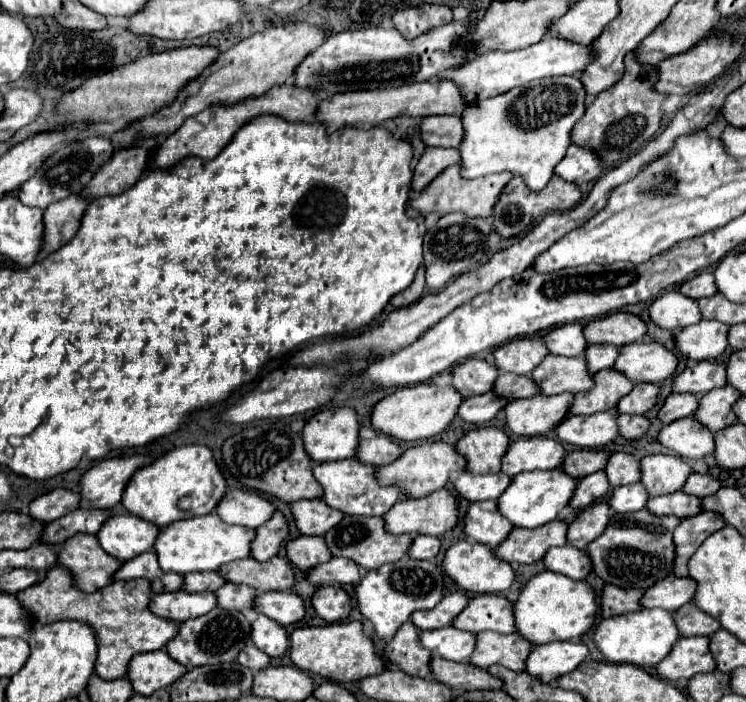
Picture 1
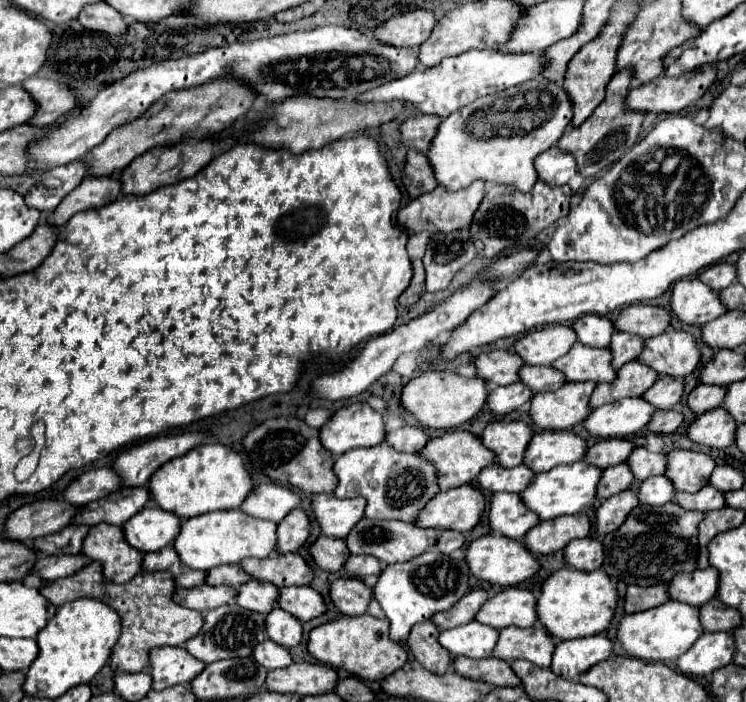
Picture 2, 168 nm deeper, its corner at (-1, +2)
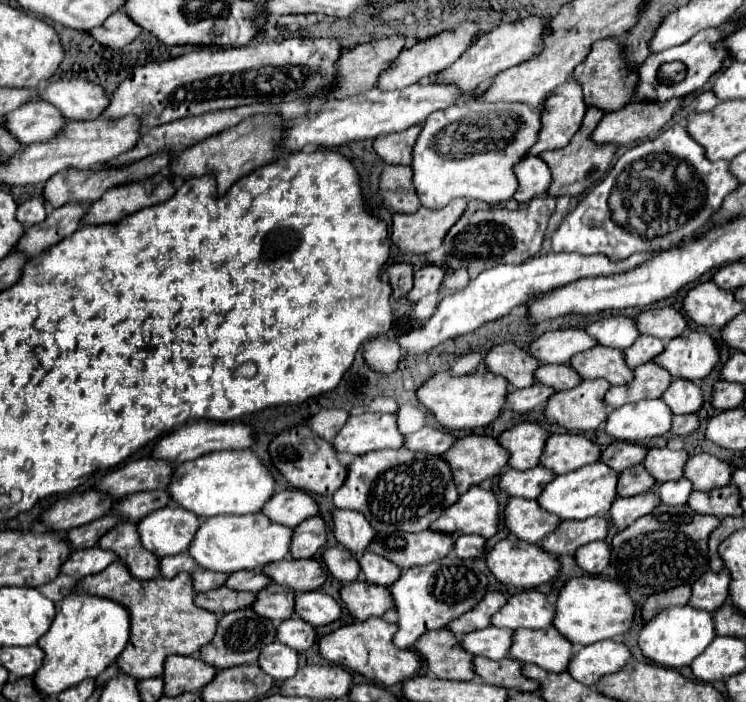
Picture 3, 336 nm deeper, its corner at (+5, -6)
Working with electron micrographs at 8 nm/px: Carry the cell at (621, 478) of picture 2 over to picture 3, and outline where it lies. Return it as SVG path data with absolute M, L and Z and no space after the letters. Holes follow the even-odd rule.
M634 465L620 473L618 477L618 497L632 497L638 493L644 493L654 487L654 479L646 473L642 465Z

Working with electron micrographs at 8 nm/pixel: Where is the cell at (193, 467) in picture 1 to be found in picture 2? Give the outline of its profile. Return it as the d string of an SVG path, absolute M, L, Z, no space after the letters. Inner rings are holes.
M206 443L200 445L188 455L172 459L164 463L150 479L150 493L152 499L164 509L172 511L182 519L196 517L208 511L222 511L222 509L238 509L240 503L252 491L254 481L248 469L244 467L244 459L232 447L222 443Z

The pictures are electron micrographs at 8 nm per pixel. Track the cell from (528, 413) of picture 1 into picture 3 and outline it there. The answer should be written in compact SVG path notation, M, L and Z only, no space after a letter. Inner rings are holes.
M604 379L582 381L578 387L554 393L544 409L546 419L572 431L594 431L606 419L606 405L602 401L610 385Z

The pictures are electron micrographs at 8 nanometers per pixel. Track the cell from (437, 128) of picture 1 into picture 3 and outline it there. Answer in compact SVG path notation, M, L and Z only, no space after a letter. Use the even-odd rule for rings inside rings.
M422 125L410 127L400 133L390 133L382 135L374 141L376 153L392 165L410 165L412 163L412 149L418 141L418 135L422 131Z

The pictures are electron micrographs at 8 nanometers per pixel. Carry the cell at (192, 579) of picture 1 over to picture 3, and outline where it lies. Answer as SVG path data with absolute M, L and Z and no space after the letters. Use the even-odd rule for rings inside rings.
M238 571L234 575L228 575L228 579L226 579L224 585L230 587L230 589L234 589L234 591L258 593L268 583L270 583L270 579L266 579L266 575L262 575L260 571Z

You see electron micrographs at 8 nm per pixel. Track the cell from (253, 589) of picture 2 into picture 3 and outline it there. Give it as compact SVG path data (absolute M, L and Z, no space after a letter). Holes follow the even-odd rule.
M270 583L266 589L262 589L256 595L256 601L252 603L252 609L272 621L284 621L290 619L294 615L294 611L286 609L286 605L294 607L294 591L290 591L288 587Z

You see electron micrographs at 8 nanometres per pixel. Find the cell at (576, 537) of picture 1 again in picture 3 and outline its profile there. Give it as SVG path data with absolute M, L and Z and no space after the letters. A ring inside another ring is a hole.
M646 491L634 497L618 497L610 507L610 521L612 525L622 531L630 527L638 517L650 513L658 505L658 497L654 491Z

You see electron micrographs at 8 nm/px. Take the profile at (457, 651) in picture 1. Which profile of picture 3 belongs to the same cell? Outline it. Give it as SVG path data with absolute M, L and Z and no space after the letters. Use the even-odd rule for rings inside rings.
M490 625L486 629L462 635L460 645L470 655L482 655L486 659L500 661L506 657L506 651L510 647L510 635L512 635L512 631Z

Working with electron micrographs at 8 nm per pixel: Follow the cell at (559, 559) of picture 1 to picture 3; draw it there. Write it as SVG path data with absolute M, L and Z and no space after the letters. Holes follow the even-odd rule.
M594 541L588 545L582 545L576 555L574 561L580 569L584 569L590 575L600 575L610 561L610 549L604 541Z

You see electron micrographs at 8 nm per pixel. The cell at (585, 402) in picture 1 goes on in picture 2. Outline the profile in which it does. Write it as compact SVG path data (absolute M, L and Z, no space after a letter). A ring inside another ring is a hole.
M630 361L618 369L618 379L612 383L612 399L644 395L644 391L648 391L658 377L660 375L652 371L652 367L640 361Z

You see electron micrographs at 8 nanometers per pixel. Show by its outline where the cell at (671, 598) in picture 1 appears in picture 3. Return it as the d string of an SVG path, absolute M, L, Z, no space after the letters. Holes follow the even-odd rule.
M722 569L718 573L704 573L694 585L692 585L692 597L688 601L690 607L694 609L704 609L704 611L716 611L728 597L728 585L730 577L728 571ZM708 605L708 607L704 607Z

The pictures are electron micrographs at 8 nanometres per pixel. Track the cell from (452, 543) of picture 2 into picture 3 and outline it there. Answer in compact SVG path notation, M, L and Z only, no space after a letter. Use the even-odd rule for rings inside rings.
M460 535L454 541L454 553L460 559L472 559L472 557L480 557L484 551L484 543L486 539L480 535Z

